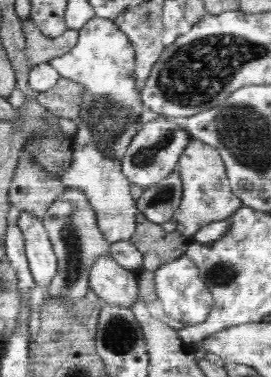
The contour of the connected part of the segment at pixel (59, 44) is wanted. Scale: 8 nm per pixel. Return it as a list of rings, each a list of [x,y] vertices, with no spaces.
[[[31,18],[20,19],[24,29],[25,48],[28,65],[32,67],[66,55],[78,41],[79,30],[67,29],[57,38],[45,36]]]

